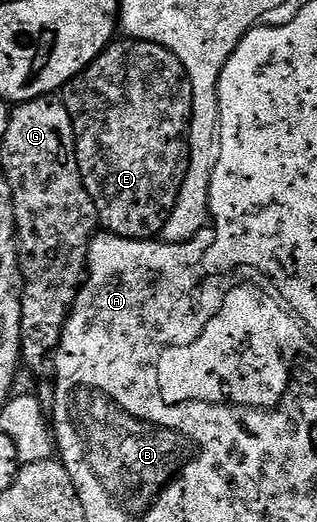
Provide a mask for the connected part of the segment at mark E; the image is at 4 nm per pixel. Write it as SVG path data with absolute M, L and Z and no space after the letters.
M117 39L109 44L78 77L72 77L60 90L59 96L67 107L67 115L71 115L75 147L77 148L77 162L83 183L87 187L87 195L95 203L95 211L100 228L106 233L114 233L123 239L132 241L147 241L158 236L157 233L165 224L170 224L170 217L179 199L180 187L183 186L184 176L187 175L189 165L189 128L192 117L192 87L187 71L171 51L162 45L150 41L134 41L132 39Z

